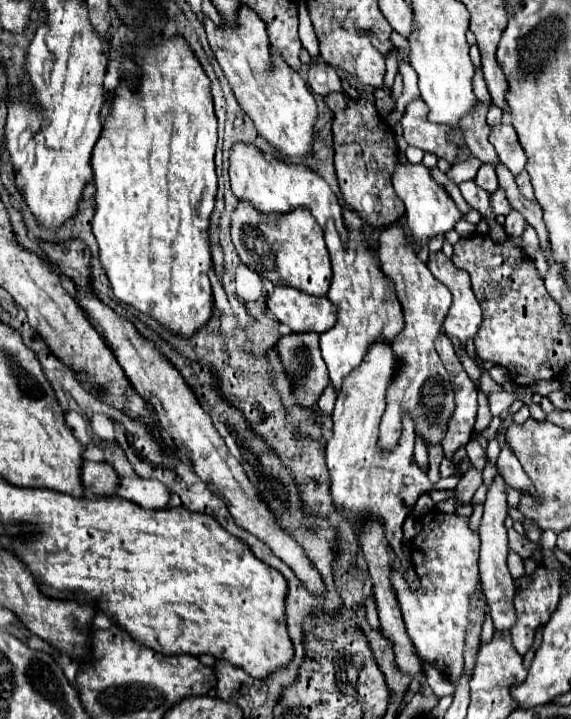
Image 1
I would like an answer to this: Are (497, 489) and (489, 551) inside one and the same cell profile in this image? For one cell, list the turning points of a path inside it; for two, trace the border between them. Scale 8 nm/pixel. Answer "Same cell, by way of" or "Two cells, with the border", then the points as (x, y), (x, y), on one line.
Same cell, by way of (495, 543)

